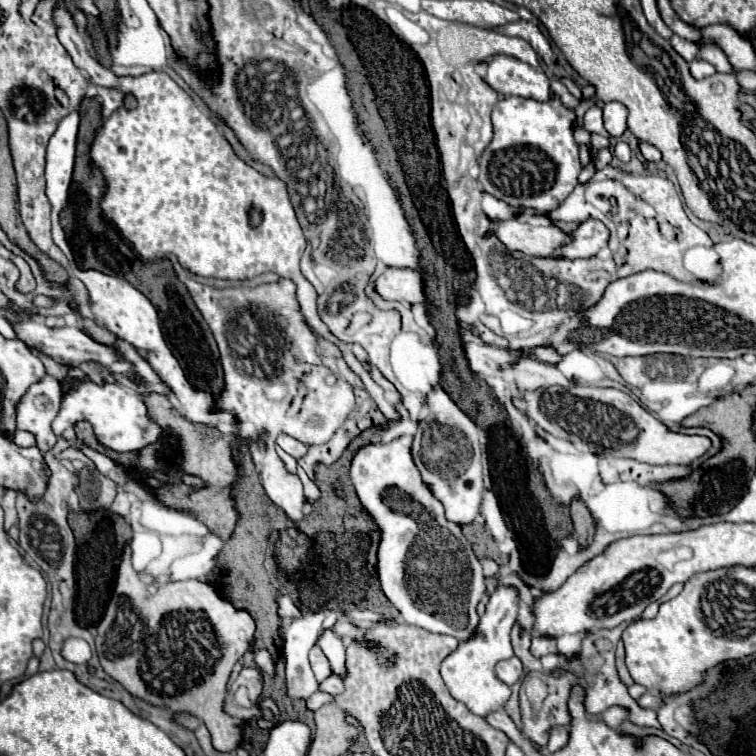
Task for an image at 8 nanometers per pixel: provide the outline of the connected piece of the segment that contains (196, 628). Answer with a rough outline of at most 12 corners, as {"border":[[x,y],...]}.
{"border":[[118,579],[96,633],[132,695],[242,739],[224,711],[256,623],[222,581]]}

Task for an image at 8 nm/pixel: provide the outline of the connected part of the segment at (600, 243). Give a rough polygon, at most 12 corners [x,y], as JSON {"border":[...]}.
{"border":[[596,219],[572,231],[574,241],[562,247],[570,259],[596,257],[610,231]]}

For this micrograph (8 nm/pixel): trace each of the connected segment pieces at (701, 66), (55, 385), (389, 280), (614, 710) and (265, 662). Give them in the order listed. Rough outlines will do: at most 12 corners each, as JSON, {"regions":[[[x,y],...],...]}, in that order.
{"regions":[[[694,59],[690,73],[704,79],[716,73],[716,67],[708,61]],[[52,375],[34,383],[16,409],[18,429],[32,431],[48,453],[62,399]],[[386,269],[376,291],[390,301],[426,303],[422,269]],[[608,707],[600,717],[618,729],[628,721],[628,709]],[[266,649],[254,651],[258,669],[276,677],[276,665]]]}

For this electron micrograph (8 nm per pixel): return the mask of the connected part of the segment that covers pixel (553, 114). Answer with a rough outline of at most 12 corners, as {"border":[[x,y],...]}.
{"border":[[508,95],[484,191],[550,213],[578,185],[576,111]]}

